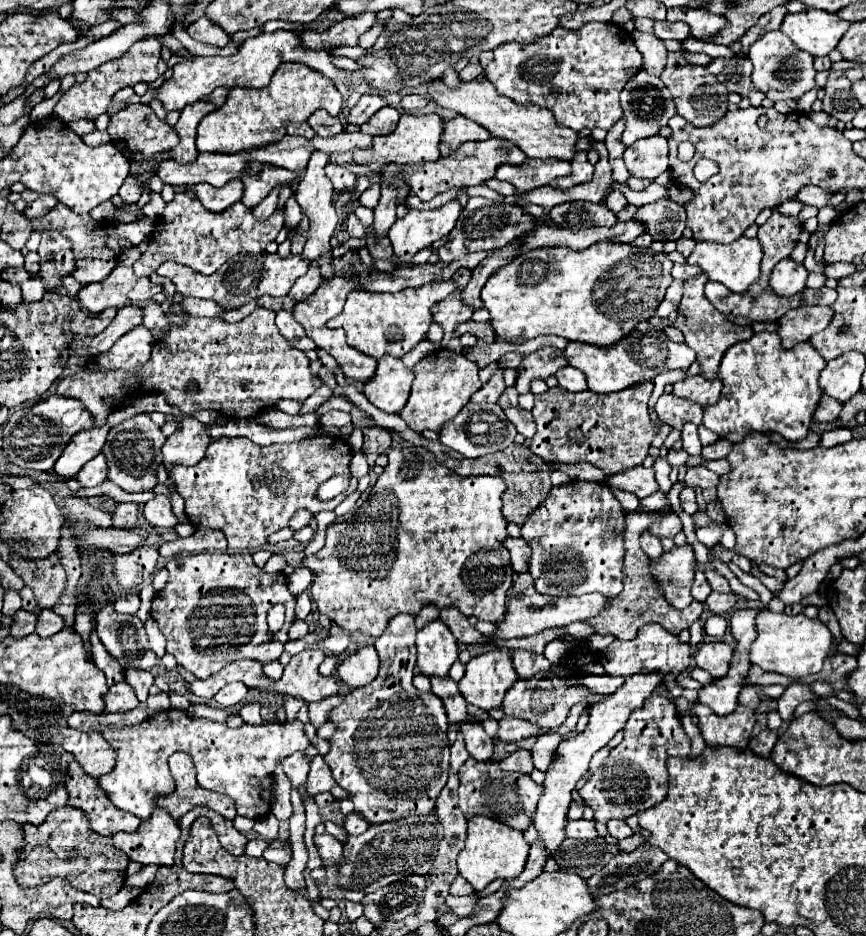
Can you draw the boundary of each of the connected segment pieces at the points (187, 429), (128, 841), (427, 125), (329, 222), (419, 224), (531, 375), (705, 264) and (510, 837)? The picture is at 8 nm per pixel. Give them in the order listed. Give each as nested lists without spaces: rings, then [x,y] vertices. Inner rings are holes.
[[[187,418],[181,422],[181,430],[169,436],[161,448],[165,468],[169,470],[175,464],[197,464],[213,440],[209,436],[209,428],[213,424],[201,424],[195,418]]]
[[[155,808],[149,820],[145,820],[137,832],[117,832],[113,836],[113,844],[123,850],[129,860],[139,864],[173,864],[175,846],[179,842],[181,828],[179,822],[169,816],[165,808]]]
[[[403,114],[399,118],[397,128],[391,134],[387,134],[387,136],[375,136],[373,146],[365,148],[365,150],[357,148],[353,152],[353,158],[359,164],[371,164],[371,166],[375,166],[375,174],[387,162],[423,164],[423,162],[429,162],[429,160],[437,160],[439,158],[439,144],[441,144],[443,130],[445,130],[445,120],[439,114],[425,114],[425,116]]]
[[[313,150],[311,152],[311,158],[305,166],[305,170],[301,172],[301,178],[299,178],[299,184],[297,184],[297,190],[295,190],[295,200],[299,202],[303,214],[309,218],[309,236],[307,236],[307,244],[305,244],[305,250],[301,256],[305,256],[305,260],[317,260],[319,266],[321,266],[321,276],[333,276],[333,270],[329,268],[329,260],[333,258],[331,256],[331,236],[339,224],[339,218],[337,218],[337,212],[333,208],[333,194],[335,194],[335,188],[331,184],[331,180],[325,176],[325,166],[329,164],[329,154],[323,152],[323,150]]]
[[[457,198],[433,210],[409,210],[389,228],[387,236],[393,244],[393,252],[397,252],[401,262],[409,262],[417,250],[429,248],[435,240],[447,236],[461,210],[463,206]]]
[[[543,346],[539,348],[539,352],[531,352],[523,358],[523,362],[517,366],[517,382],[515,388],[519,394],[531,392],[531,382],[541,378],[549,378],[553,376],[553,372],[561,370],[563,366],[567,366],[565,358],[561,356],[561,350],[553,348],[553,346]]]
[[[741,236],[737,238],[733,244],[713,244],[713,242],[697,242],[695,250],[691,252],[691,256],[687,258],[689,264],[697,264],[701,266],[701,270],[707,272],[709,280],[721,282],[723,286],[727,286],[731,292],[745,292],[761,274],[759,264],[763,258],[763,248],[761,242],[757,238],[747,238]]]
[[[475,816],[467,822],[467,840],[465,848],[461,850],[457,858],[459,874],[475,888],[483,890],[487,884],[491,884],[495,878],[515,878],[523,872],[525,860],[529,854],[529,846],[525,844],[525,838],[521,832],[491,820],[487,816]]]

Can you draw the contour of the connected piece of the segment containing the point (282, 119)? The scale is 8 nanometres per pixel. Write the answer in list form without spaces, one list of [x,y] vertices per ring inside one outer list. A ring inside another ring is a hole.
[[[285,62],[275,70],[269,86],[265,88],[229,88],[225,104],[199,122],[197,150],[235,154],[249,148],[273,144],[285,136],[285,126],[289,122],[305,122],[319,108],[325,108],[333,116],[341,112],[343,100],[335,84],[319,72],[305,68],[305,64]]]

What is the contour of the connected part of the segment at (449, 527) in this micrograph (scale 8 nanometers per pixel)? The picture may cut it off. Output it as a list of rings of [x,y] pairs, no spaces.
[[[421,446],[393,448],[387,456],[389,464],[377,478],[369,494],[369,504],[363,502],[349,522],[329,524],[325,546],[302,561],[303,566],[315,574],[309,594],[317,610],[349,634],[363,632],[373,638],[381,636],[385,622],[393,616],[401,612],[415,616],[423,604],[435,604],[437,608],[455,606],[465,616],[477,616],[487,622],[501,620],[507,590],[513,584],[509,550],[503,546],[509,536],[507,520],[501,516],[505,482],[499,476],[459,476],[441,466],[435,456]]]

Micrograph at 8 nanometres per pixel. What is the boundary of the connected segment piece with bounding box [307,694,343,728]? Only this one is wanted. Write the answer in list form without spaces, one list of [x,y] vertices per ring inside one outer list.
[[[343,694],[331,696],[331,698],[323,700],[323,702],[311,702],[311,704],[307,704],[307,708],[309,708],[309,722],[311,722],[315,728],[323,726],[323,724],[329,720],[329,712],[331,712],[333,708],[337,708],[341,702],[343,702]]]

